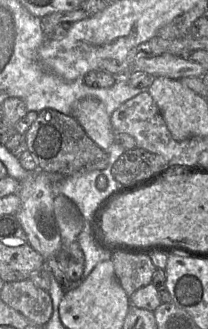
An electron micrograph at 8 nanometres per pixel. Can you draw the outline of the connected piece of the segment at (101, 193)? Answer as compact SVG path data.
M114 142L105 151L108 154L108 165L104 170L78 172L60 181L53 181L55 194L62 194L71 199L78 207L85 223L100 201L122 185L113 177L112 169L125 151L122 145Z

